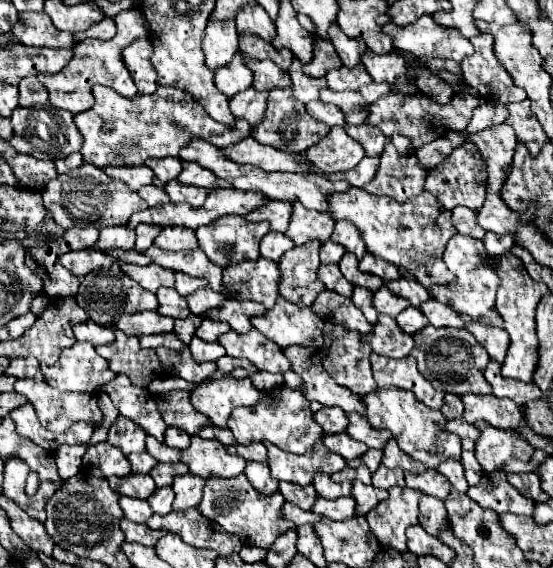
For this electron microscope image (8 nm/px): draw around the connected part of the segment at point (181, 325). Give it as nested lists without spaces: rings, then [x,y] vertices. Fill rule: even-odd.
[[[189,314],[187,320],[175,320],[175,328],[173,328],[173,332],[175,332],[175,336],[177,336],[183,344],[189,344],[191,338],[193,338],[193,334],[195,334],[195,328],[197,328],[201,322],[203,322],[201,316]]]

